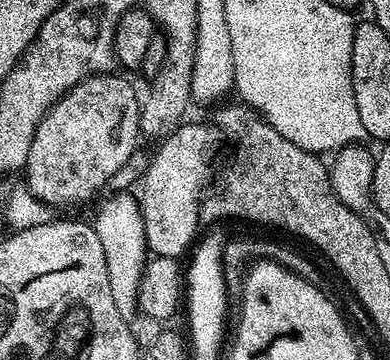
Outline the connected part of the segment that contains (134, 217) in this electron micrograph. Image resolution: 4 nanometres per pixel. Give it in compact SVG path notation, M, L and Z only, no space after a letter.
M118 191L108 198L100 207L92 226L98 239L102 242L106 255L107 274L110 275L110 295L114 307L125 320L135 318L138 313L137 293L148 259L148 248L145 243L145 225L141 215L139 198L128 191Z

